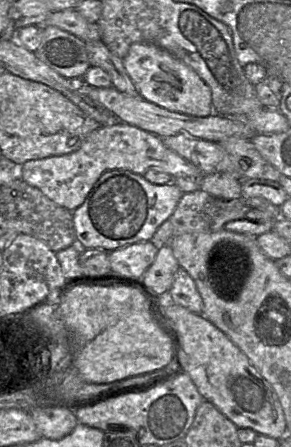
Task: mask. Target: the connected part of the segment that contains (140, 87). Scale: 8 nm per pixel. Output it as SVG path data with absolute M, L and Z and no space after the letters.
M134 43L122 60L139 95L147 101L193 116L204 117L214 113L210 87L190 66L167 50L152 43Z

